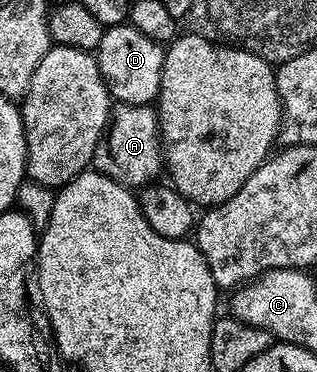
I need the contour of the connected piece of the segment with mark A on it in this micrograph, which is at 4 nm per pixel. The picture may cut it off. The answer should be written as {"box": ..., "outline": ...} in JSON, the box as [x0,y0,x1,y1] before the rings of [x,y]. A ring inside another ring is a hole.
{"box":[92,104,165,189],"outline":[[[120,104],[112,112],[108,128],[101,142],[97,144],[92,166],[101,174],[109,175],[115,182],[130,189],[144,189],[156,184],[157,174],[160,171],[162,174],[165,167],[161,146],[161,122],[157,120],[156,110],[149,105]]]}

